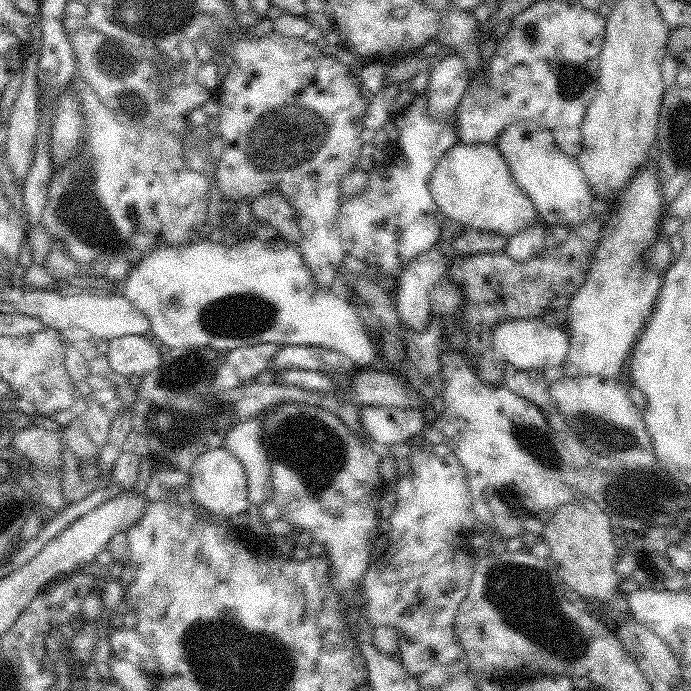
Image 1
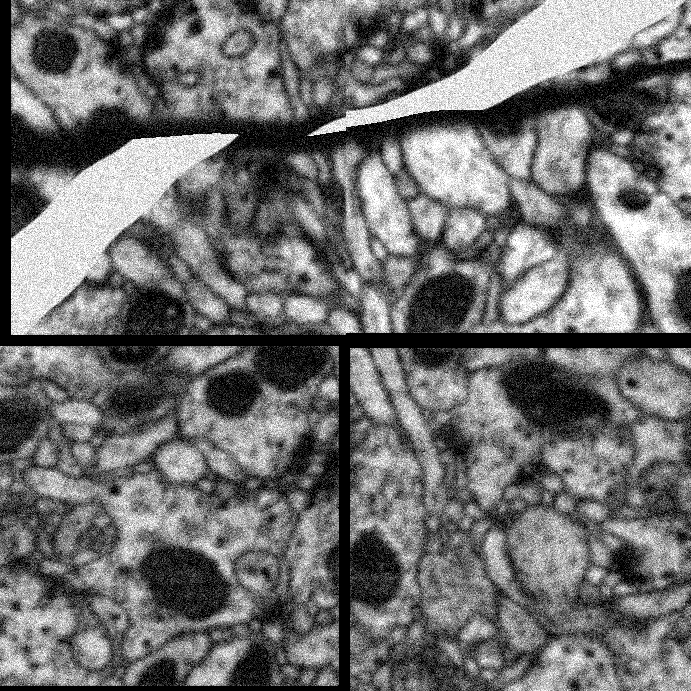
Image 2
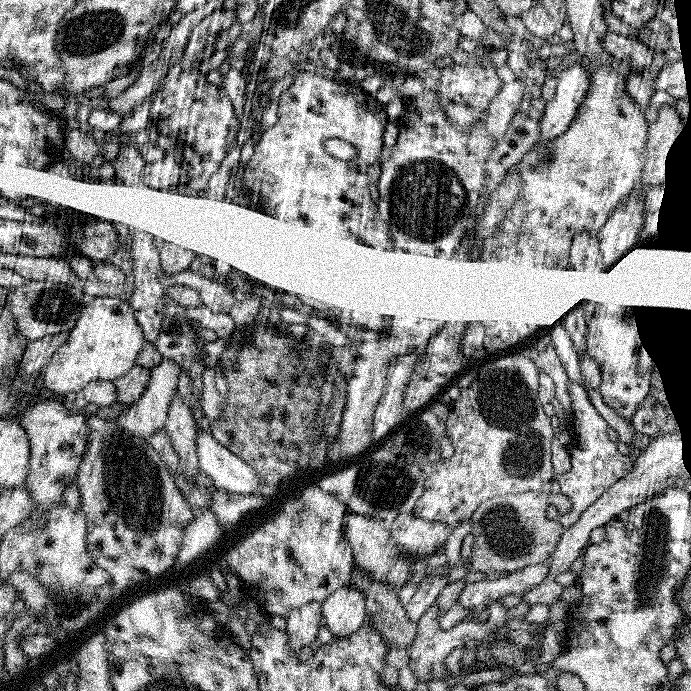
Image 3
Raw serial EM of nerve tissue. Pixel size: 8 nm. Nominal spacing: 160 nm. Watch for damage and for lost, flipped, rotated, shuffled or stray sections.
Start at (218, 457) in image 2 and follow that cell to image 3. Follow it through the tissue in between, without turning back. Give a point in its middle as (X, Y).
(302, 627)

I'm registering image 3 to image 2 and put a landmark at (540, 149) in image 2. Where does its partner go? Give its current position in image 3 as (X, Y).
(18, 321)

